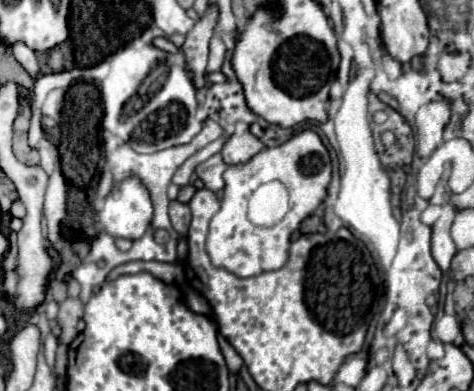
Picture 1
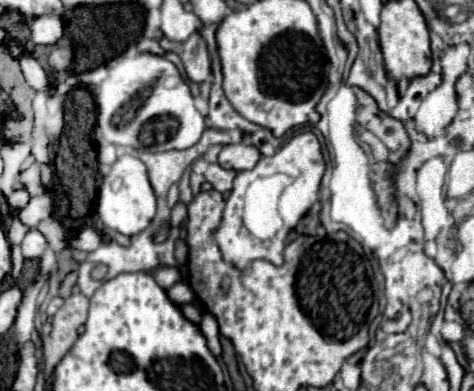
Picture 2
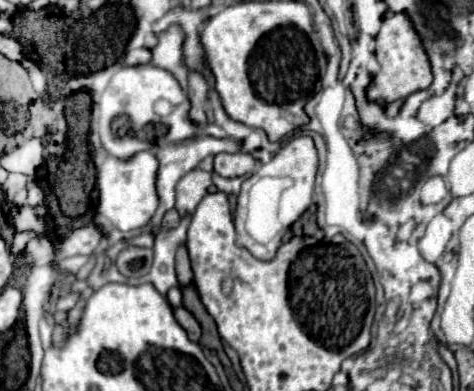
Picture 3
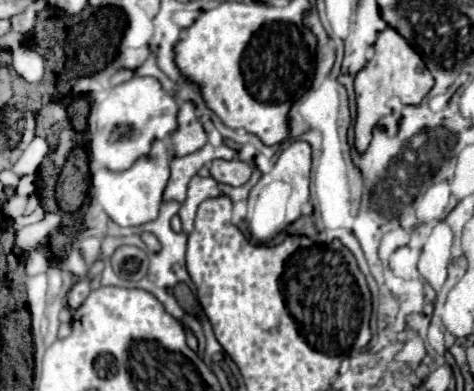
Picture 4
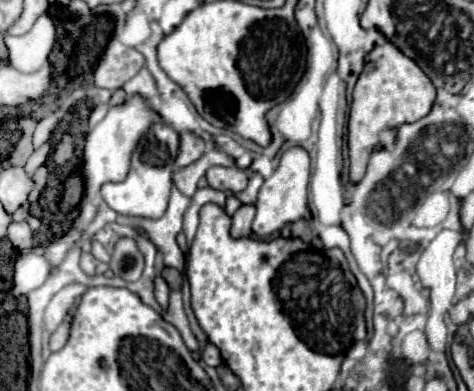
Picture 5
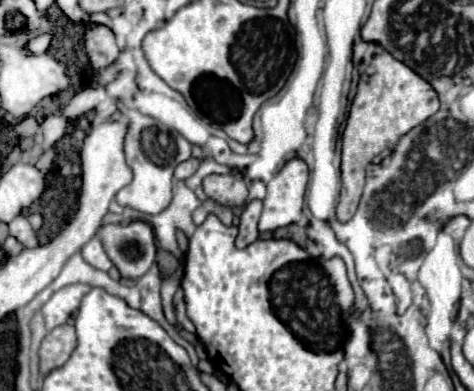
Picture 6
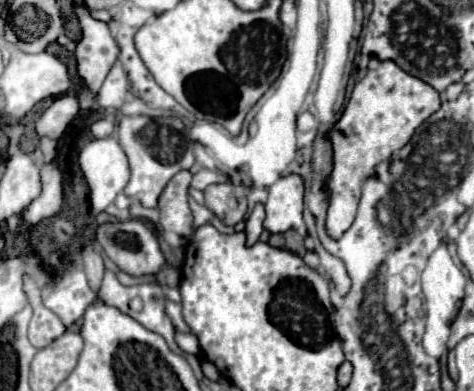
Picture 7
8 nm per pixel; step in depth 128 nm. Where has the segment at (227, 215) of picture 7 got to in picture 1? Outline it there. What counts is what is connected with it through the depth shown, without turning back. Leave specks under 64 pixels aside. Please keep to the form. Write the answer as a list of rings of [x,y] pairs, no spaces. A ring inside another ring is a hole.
[[[250,132],[232,134],[222,148],[222,158],[226,164],[242,164],[242,162],[248,162],[262,148],[264,144]]]

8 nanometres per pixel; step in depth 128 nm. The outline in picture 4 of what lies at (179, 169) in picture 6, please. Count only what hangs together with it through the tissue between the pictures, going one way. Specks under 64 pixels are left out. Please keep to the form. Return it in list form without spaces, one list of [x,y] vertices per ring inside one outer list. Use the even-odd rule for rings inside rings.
[[[184,100],[180,104],[180,112],[178,112],[178,124],[180,128],[172,134],[172,142],[174,142],[174,156],[186,156],[192,154],[196,150],[200,150],[208,136],[200,124],[200,120],[196,118],[196,106],[190,100]]]

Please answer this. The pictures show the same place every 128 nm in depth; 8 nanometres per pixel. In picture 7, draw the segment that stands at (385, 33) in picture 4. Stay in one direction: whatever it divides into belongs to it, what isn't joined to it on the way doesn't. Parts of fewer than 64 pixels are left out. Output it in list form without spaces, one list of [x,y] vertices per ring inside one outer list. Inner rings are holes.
[[[384,60],[376,70],[368,70],[368,74],[354,86],[342,118],[330,132],[334,144],[334,170],[326,182],[326,190],[330,192],[326,228],[332,238],[340,238],[354,222],[362,184],[372,176],[374,166],[388,160],[394,150],[402,148],[412,138],[414,130],[438,108],[438,92],[420,78],[404,72],[392,60]]]

